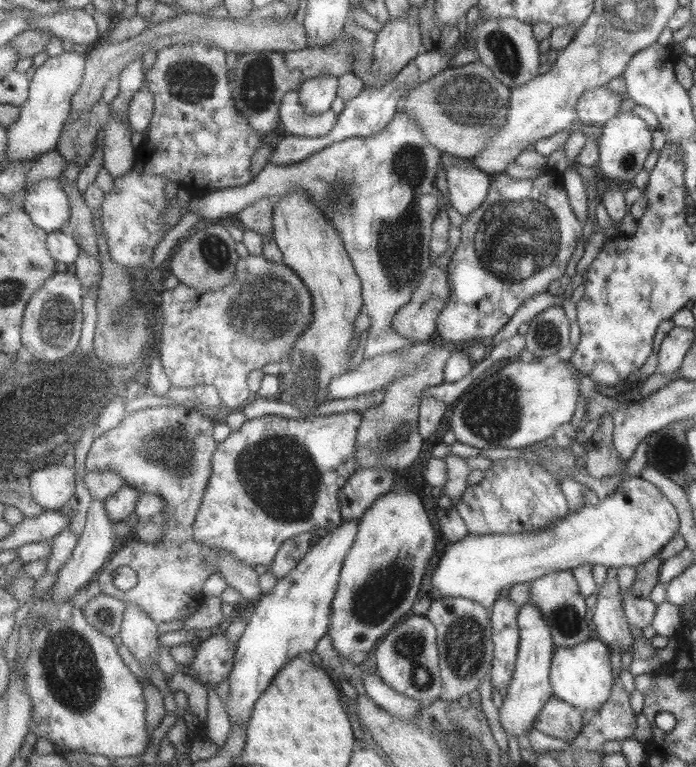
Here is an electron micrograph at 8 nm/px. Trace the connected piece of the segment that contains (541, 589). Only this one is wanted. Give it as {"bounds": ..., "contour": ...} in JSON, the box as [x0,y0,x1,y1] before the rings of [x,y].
{"bounds":[527,570,593,648],"contour":[[[570,570],[550,572],[535,580],[530,580],[527,585],[529,586],[528,600],[537,605],[538,611],[549,627],[555,646],[571,648],[575,644],[585,642],[591,636],[593,629],[588,619],[590,610],[586,608],[585,598],[580,595],[576,580]]]}

